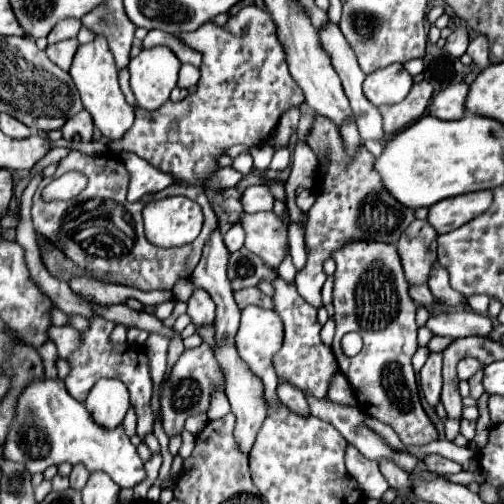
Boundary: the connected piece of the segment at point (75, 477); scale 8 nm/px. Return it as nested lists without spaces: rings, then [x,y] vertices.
[[[73,467],[69,479],[71,479],[73,489],[83,489],[87,479],[89,479],[89,471],[85,471],[85,467]]]

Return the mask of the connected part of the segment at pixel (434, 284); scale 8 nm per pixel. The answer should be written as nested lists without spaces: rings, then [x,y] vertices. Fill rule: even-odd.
[[[433,263],[433,271],[429,275],[429,289],[433,291],[433,295],[437,295],[443,303],[447,305],[461,305],[463,297],[453,291],[453,287],[449,287],[449,273],[445,271],[445,267],[441,267],[441,263]]]

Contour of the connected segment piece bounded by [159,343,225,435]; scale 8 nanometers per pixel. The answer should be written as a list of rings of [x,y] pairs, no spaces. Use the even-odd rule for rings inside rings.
[[[201,343],[199,347],[193,349],[185,349],[177,363],[173,365],[169,377],[163,383],[163,391],[161,391],[161,411],[163,411],[163,429],[167,435],[175,435],[183,431],[183,423],[187,417],[197,415],[199,411],[207,411],[209,407],[209,395],[211,395],[211,387],[225,387],[225,379],[223,373],[211,353],[211,347],[207,343]]]

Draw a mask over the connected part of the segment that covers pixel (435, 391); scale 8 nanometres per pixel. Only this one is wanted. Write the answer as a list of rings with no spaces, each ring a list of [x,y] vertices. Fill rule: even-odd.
[[[429,353],[427,363],[419,371],[419,383],[431,407],[437,407],[441,397],[441,367],[443,367],[443,353]]]

